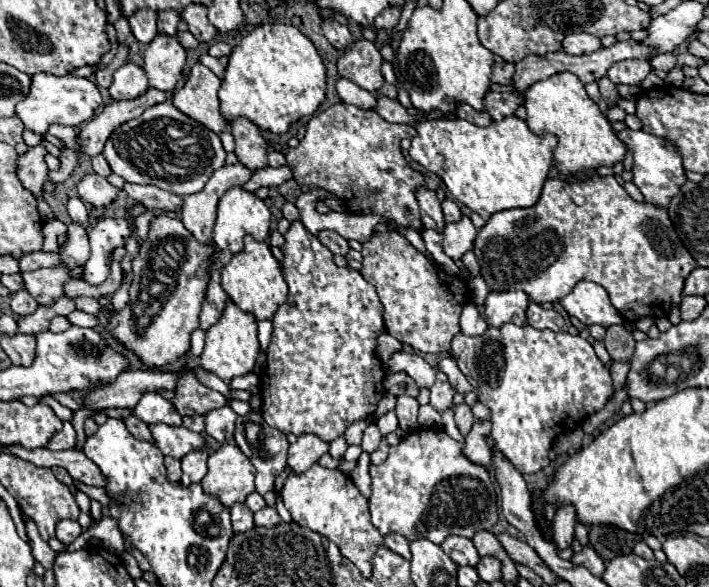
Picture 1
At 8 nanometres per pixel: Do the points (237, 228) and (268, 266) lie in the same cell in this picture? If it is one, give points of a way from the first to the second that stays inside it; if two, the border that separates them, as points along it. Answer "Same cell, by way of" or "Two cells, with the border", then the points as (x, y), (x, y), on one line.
Two cells, with the border (234, 254), (240, 253), (244, 249), (244, 240), (247, 235), (250, 235), (253, 239), (259, 240), (260, 242), (268, 242)

